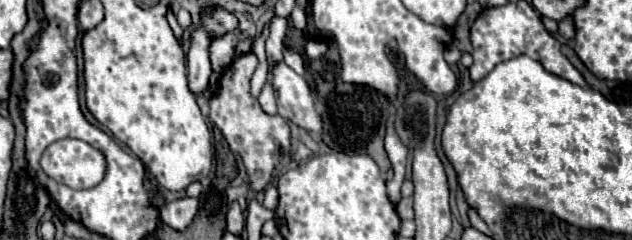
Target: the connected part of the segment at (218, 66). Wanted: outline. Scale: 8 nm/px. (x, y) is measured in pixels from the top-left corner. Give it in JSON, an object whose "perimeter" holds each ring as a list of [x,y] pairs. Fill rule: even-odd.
{"perimeter":[[[225,32],[219,36],[211,36],[211,44],[209,44],[209,60],[211,60],[211,68],[215,72],[225,72],[233,60],[235,60],[235,32]]]}

